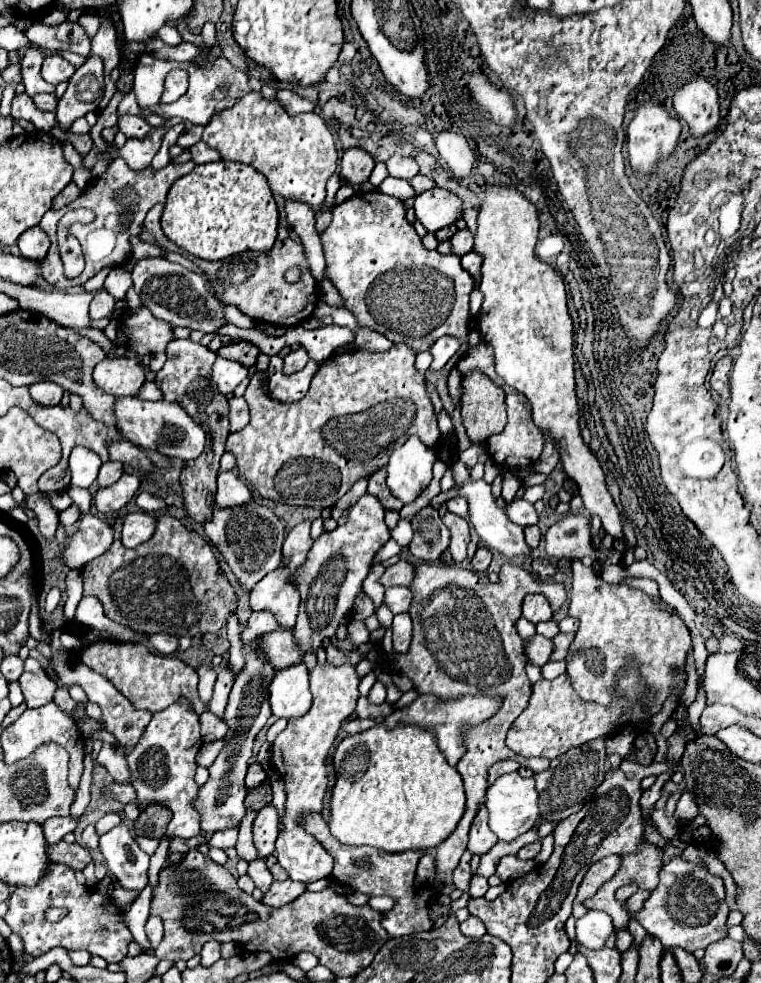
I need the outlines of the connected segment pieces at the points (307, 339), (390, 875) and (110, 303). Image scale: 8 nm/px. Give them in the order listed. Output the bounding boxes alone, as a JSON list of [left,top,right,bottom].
[[284,325,354,363],[306,813,436,937],[90,287,114,319]]

